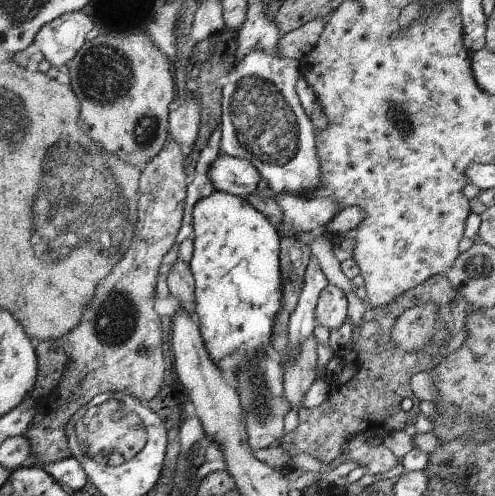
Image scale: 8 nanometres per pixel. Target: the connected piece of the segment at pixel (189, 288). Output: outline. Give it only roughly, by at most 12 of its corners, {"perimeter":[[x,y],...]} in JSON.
{"perimeter":[[179,260],[168,274],[170,293],[199,327],[190,264]]}

